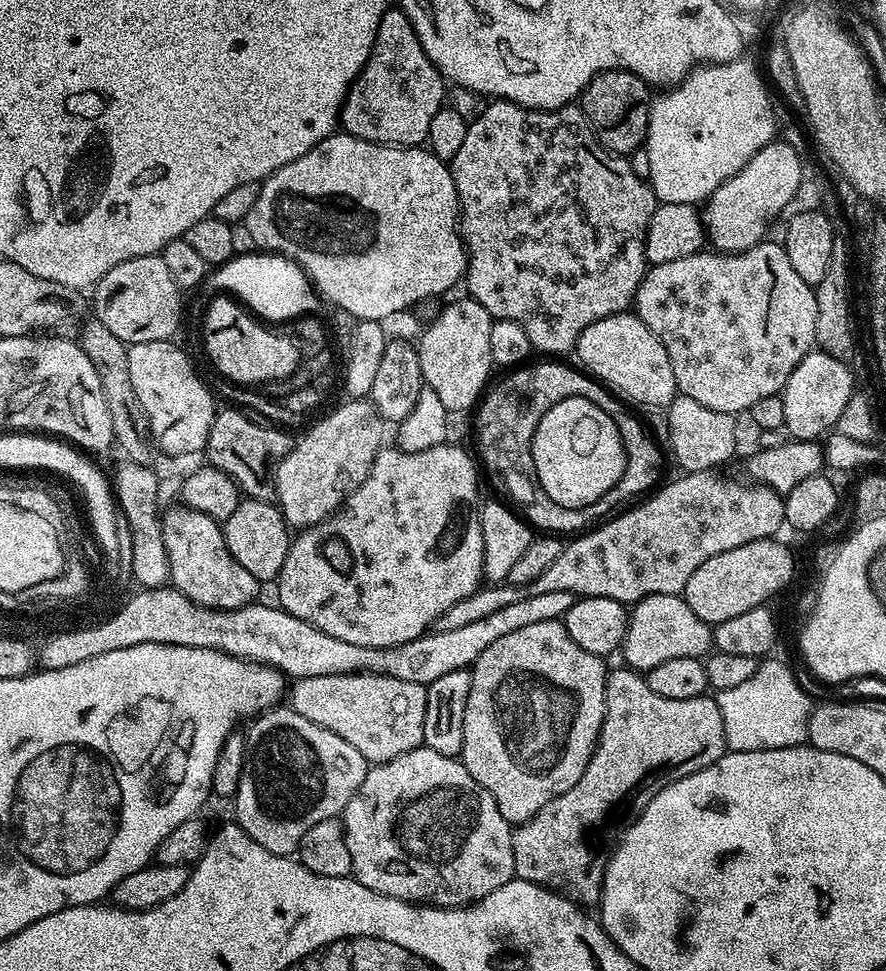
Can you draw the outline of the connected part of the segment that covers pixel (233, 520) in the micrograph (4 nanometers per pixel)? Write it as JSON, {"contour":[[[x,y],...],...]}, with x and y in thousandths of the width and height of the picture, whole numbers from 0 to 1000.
{"contour":[[[272,514],[271,520],[251,538],[253,557],[269,583],[282,587],[295,599],[310,598],[323,579],[327,559],[327,545],[310,518],[300,515]]]}

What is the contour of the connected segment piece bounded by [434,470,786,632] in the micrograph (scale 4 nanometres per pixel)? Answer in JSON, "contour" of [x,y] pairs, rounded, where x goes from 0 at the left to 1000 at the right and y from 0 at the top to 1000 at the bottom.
{"contour":[[[812,485],[779,486],[769,489],[769,494],[758,494],[751,503],[742,502],[730,513],[723,514],[719,523],[701,526],[690,533],[683,535],[676,542],[651,551],[642,560],[632,565],[630,575],[603,599],[580,604],[572,599],[555,599],[537,607],[535,612],[521,616],[521,620],[512,620],[503,632],[493,636],[491,650],[518,649],[529,641],[540,636],[549,636],[579,620],[589,620],[598,612],[622,612],[624,608],[639,608],[648,616],[674,614],[675,616],[693,616],[698,621],[712,624],[734,612],[756,612],[766,614],[771,611],[774,599],[779,599],[779,591],[792,583],[792,579],[801,579],[810,571],[819,571],[819,566],[833,566],[833,562],[842,562],[847,558],[870,556],[876,547],[886,543],[885,511],[866,503],[863,498],[835,494],[816,494]]]}

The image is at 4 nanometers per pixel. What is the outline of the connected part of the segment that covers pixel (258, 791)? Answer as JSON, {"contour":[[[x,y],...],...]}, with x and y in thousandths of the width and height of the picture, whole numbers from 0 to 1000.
{"contour":[[[308,727],[295,733],[279,747],[275,767],[275,788],[273,801],[269,805],[269,814],[264,821],[266,827],[265,848],[291,867],[305,880],[330,882],[335,876],[350,851],[359,851],[359,847],[380,843],[388,831],[400,822],[404,809],[409,809],[409,801],[413,801],[416,785],[395,768],[395,764],[381,760],[381,756],[372,756],[372,752],[363,752],[350,739],[341,739],[327,727]]]}

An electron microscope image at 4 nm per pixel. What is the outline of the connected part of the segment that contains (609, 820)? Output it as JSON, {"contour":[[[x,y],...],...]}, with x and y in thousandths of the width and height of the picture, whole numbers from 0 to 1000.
{"contour":[[[708,686],[699,687],[692,687],[686,693],[682,743],[673,771],[661,789],[661,797],[657,797],[657,801],[652,801],[639,818],[616,826],[603,842],[586,850],[578,859],[582,902],[594,908],[609,910],[656,933],[676,932],[677,922],[682,920],[686,883],[704,854],[721,841],[734,822],[738,822],[743,814],[756,809],[756,805],[765,805],[765,801],[774,801],[774,797],[783,797],[810,785],[822,770],[815,731],[802,716],[747,719],[747,715],[738,715],[738,711],[734,711],[730,699],[723,693]]]}

